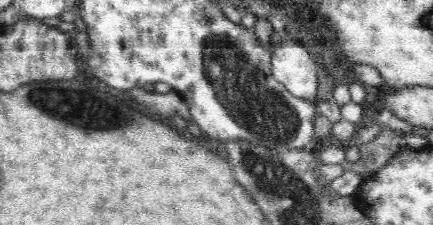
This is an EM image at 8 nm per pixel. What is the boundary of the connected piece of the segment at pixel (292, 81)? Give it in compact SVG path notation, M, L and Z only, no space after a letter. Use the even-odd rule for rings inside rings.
M291 39L281 40L271 48L271 75L288 92L304 100L315 100L319 77L311 53Z

